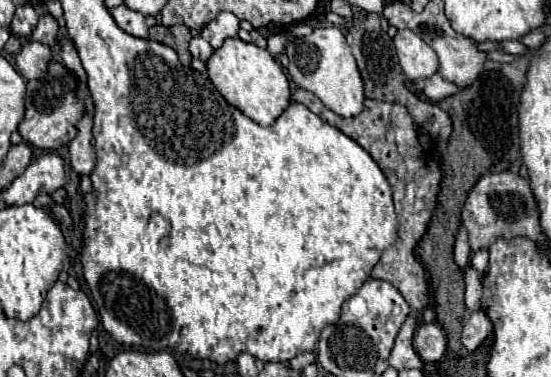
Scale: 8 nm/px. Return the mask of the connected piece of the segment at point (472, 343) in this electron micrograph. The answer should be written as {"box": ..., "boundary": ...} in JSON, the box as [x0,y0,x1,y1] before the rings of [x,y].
{"box":[462,311,492,351],"boundary":[[[474,311],[462,329],[462,343],[468,351],[474,351],[492,331],[492,321],[484,311]]]}

